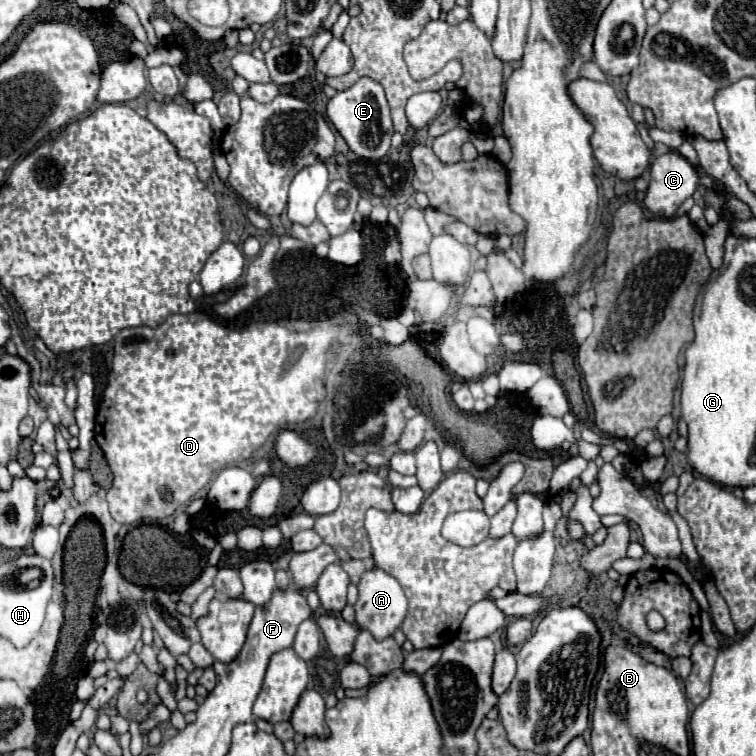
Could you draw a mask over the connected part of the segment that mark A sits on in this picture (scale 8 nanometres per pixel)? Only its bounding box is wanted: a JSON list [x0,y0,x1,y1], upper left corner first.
[354,568,408,640]

